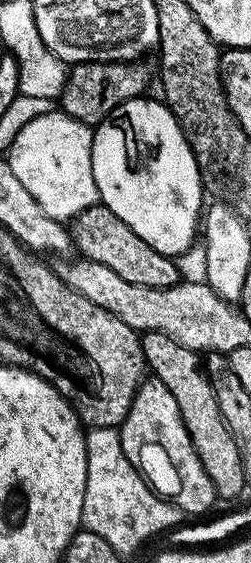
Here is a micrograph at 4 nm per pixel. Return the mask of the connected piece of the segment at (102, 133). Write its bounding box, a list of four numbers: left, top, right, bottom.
[91,97,204,257]

